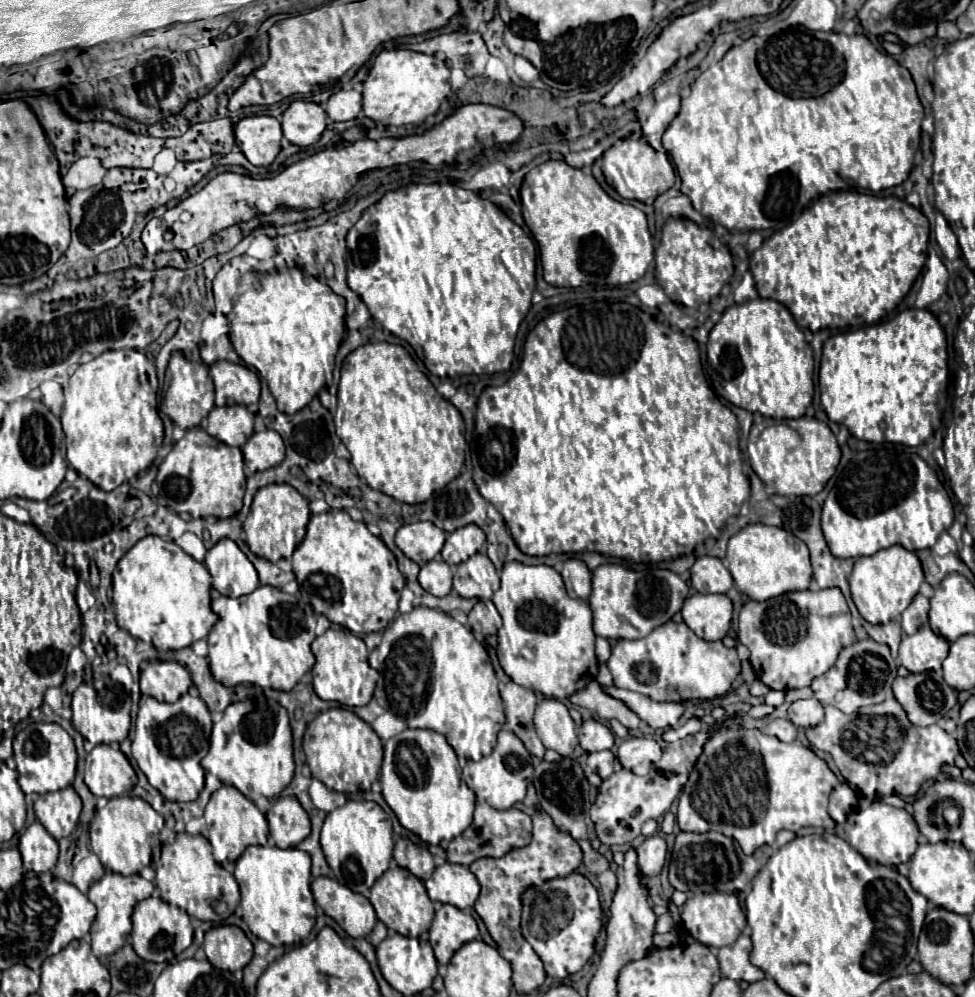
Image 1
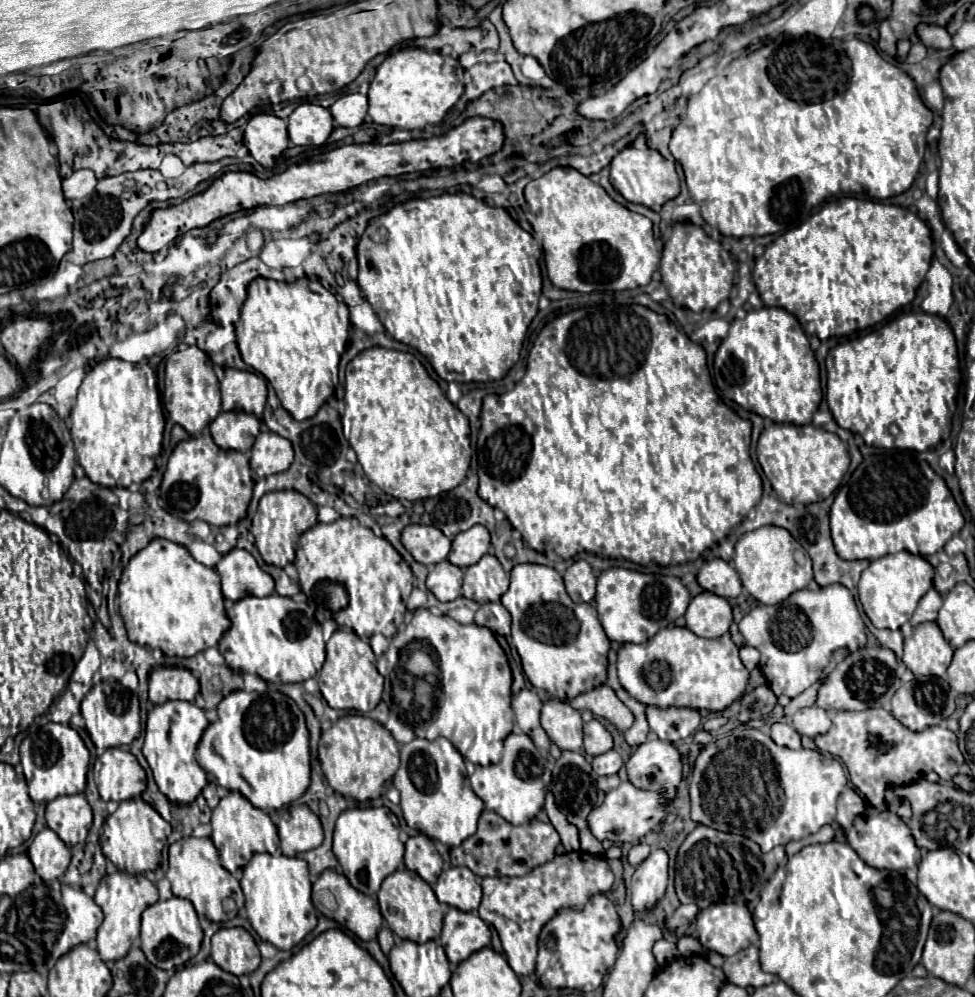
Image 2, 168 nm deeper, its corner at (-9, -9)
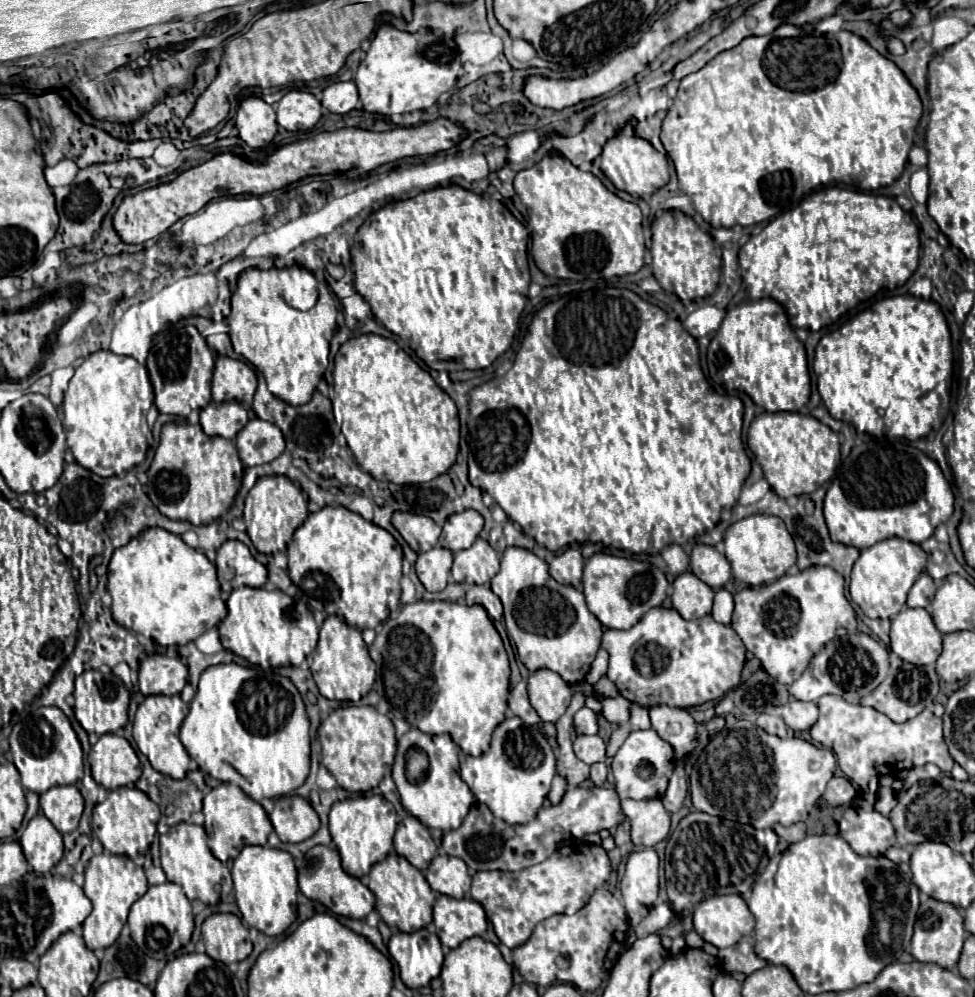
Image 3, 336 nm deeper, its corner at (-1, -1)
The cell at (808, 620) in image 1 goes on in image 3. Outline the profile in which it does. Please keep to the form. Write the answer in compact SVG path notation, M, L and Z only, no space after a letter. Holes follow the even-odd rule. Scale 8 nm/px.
M810 567L808 571L800 571L798 575L784 575L768 587L744 589L734 595L734 605L736 607L732 613L732 629L744 641L746 649L760 659L764 671L782 685L790 685L804 673L810 659L830 639L834 639L838 627L844 627L848 631L856 629L854 609L844 595L844 579L840 573L832 571L832 567Z

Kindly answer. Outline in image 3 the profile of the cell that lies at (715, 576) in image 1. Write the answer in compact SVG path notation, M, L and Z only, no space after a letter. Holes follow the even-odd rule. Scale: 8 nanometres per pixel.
M696 545L692 549L690 571L712 589L722 589L732 579L728 559L710 545Z

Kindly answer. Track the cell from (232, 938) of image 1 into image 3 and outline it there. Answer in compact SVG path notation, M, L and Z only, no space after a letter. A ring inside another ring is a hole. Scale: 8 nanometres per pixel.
M230 913L210 915L202 923L202 941L206 953L224 965L244 961L252 953L252 941L244 923Z

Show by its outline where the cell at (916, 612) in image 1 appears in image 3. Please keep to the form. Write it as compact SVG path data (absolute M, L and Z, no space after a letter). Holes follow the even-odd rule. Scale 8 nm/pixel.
M922 573L908 593L908 607L928 607L934 593L936 593L936 585L932 577Z

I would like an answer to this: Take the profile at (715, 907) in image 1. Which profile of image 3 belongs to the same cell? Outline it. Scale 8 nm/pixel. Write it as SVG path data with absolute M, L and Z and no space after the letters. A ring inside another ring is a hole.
M714 895L694 907L694 931L706 943L724 949L752 935L754 917L740 895Z

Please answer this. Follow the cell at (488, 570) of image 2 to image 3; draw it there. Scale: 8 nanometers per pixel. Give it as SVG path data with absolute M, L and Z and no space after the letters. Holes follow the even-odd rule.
M476 539L476 543L470 549L454 553L452 577L456 583L466 585L490 583L490 579L498 573L498 569L500 557L484 539Z

